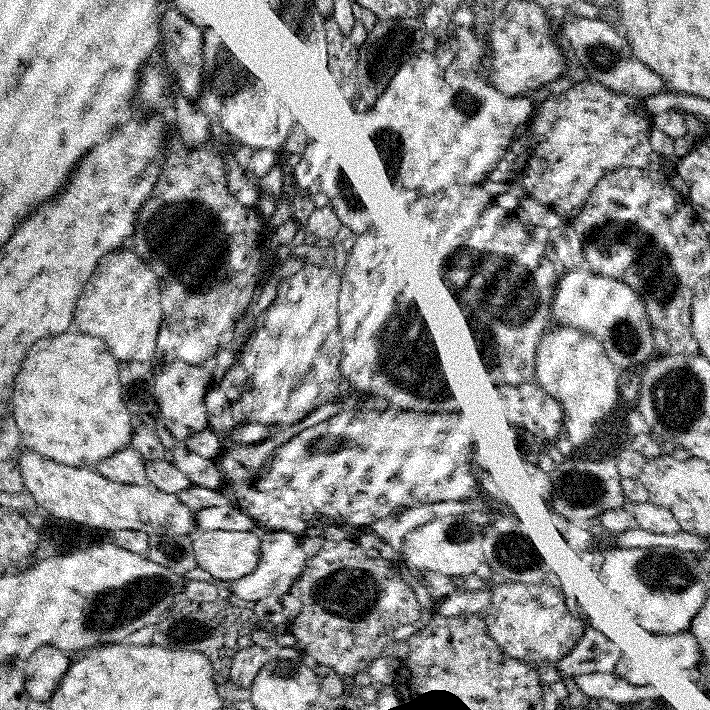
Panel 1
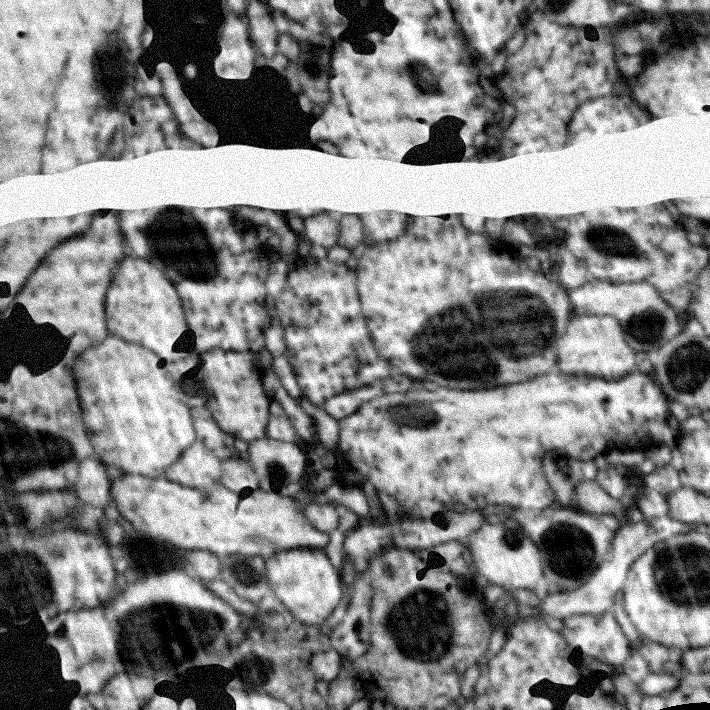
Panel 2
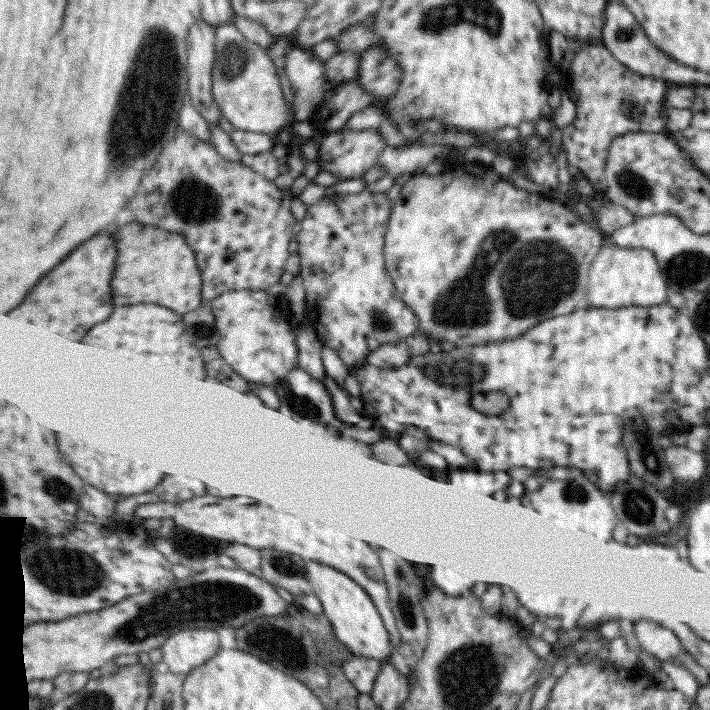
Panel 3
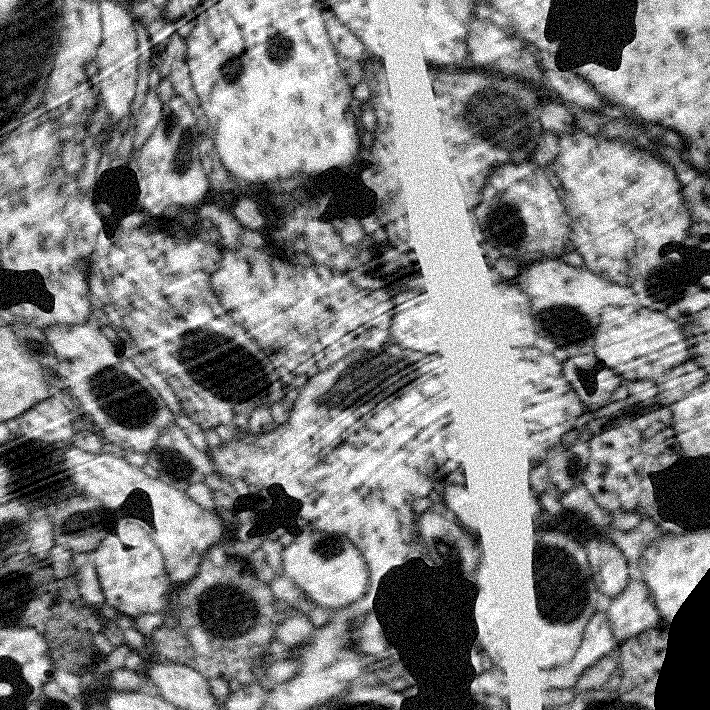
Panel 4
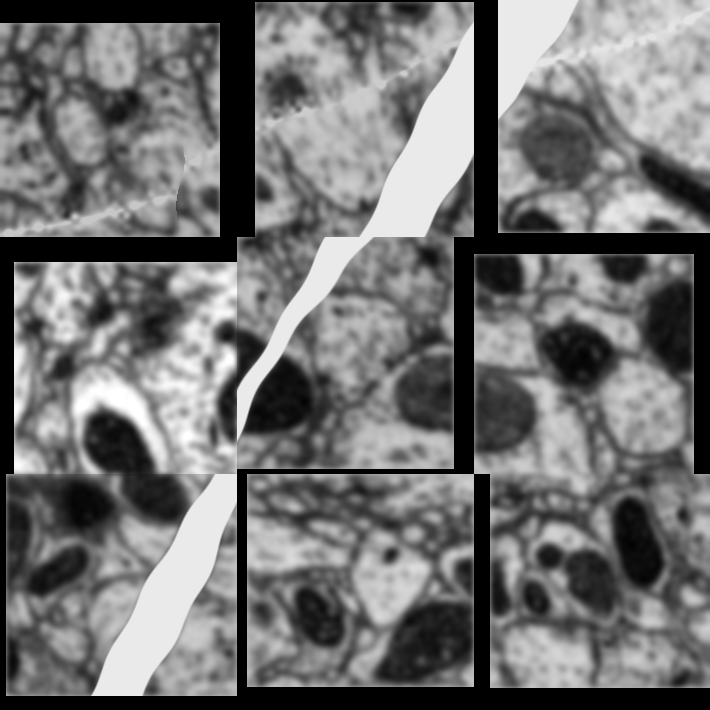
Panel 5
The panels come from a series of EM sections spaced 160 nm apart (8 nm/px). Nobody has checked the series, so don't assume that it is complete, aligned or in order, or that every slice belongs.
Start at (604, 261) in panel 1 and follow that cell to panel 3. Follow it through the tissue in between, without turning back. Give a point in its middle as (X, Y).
(651, 178)

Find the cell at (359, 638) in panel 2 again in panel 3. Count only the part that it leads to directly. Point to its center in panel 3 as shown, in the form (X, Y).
(403, 585)

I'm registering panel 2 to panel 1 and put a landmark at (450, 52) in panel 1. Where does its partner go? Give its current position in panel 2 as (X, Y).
(412, 39)

